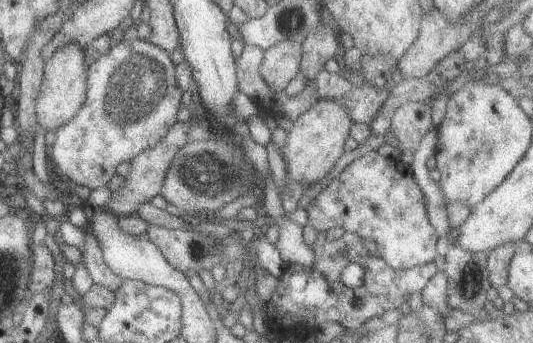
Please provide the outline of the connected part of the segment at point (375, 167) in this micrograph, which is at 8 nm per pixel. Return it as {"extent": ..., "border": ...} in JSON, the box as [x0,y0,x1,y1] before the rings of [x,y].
{"extent":[305,151,438,270],"border":[[[376,151],[366,152],[347,164],[339,175],[332,179],[315,201],[305,211],[307,224],[317,231],[325,231],[338,225],[345,232],[353,232],[360,238],[371,240],[378,250],[378,257],[394,270],[420,266],[433,261],[438,235],[429,223],[423,194],[411,175],[408,163],[392,157],[382,157]]]}

